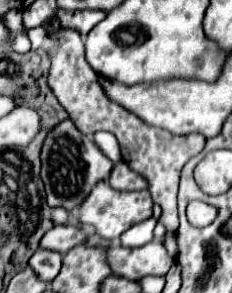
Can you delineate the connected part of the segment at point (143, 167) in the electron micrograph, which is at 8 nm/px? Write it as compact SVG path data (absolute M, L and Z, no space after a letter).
M59 27L57 31L49 33L49 59L51 59L51 69L47 75L47 85L59 99L59 103L67 109L71 121L75 127L79 127L81 133L91 135L95 131L109 131L117 137L123 161L139 173L147 181L147 191L151 193L153 203L161 207L161 217L159 223L167 229L164 245L169 255L173 258L177 255L177 242L175 227L179 225L177 219L177 185L179 185L179 173L181 167L197 155L203 145L205 137L199 133L189 133L189 135L173 135L167 129L161 127L151 127L143 123L137 115L121 107L119 103L111 101L105 93L105 89L99 85L99 79L95 71L87 65L85 61L85 51L83 51L83 41L77 31Z

